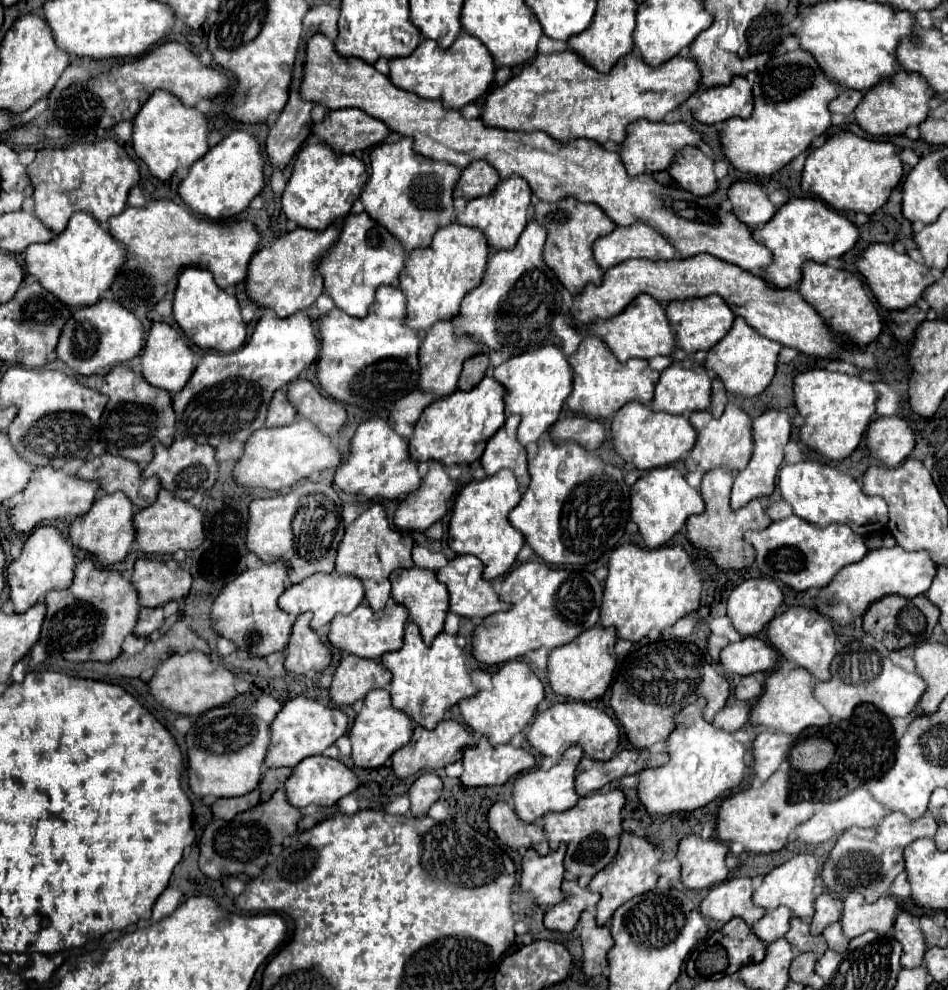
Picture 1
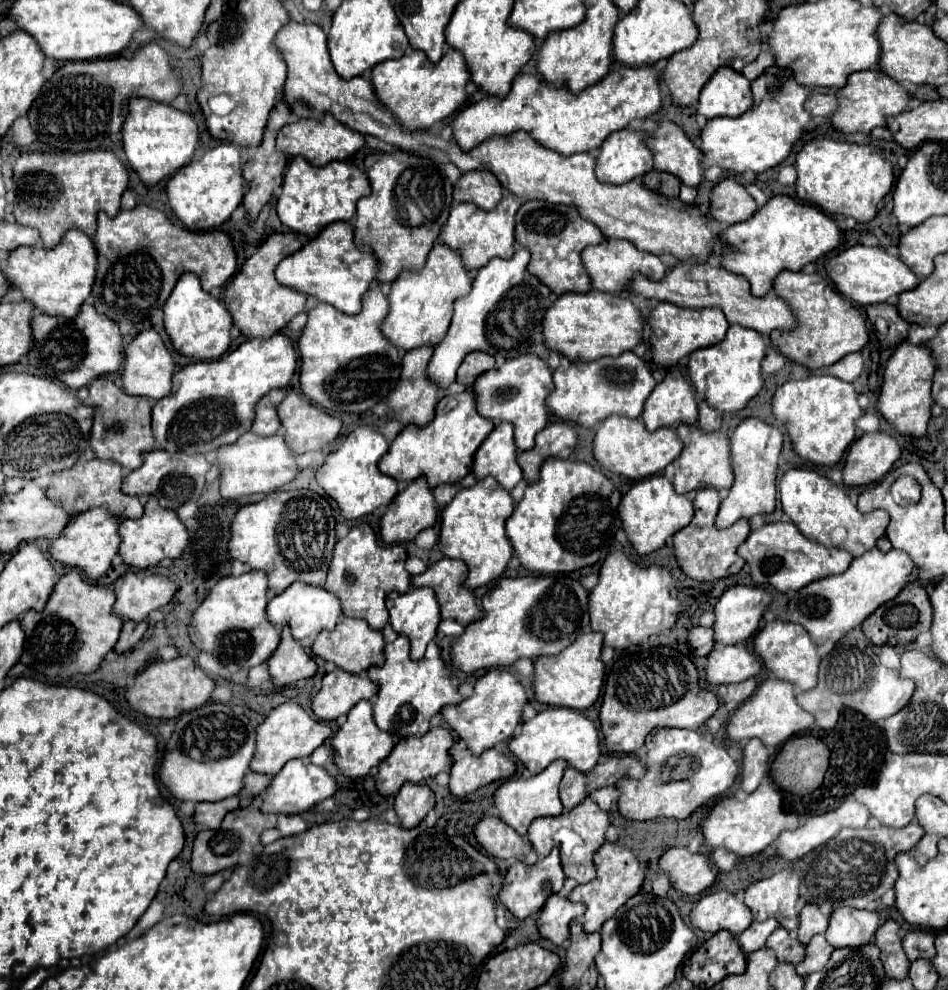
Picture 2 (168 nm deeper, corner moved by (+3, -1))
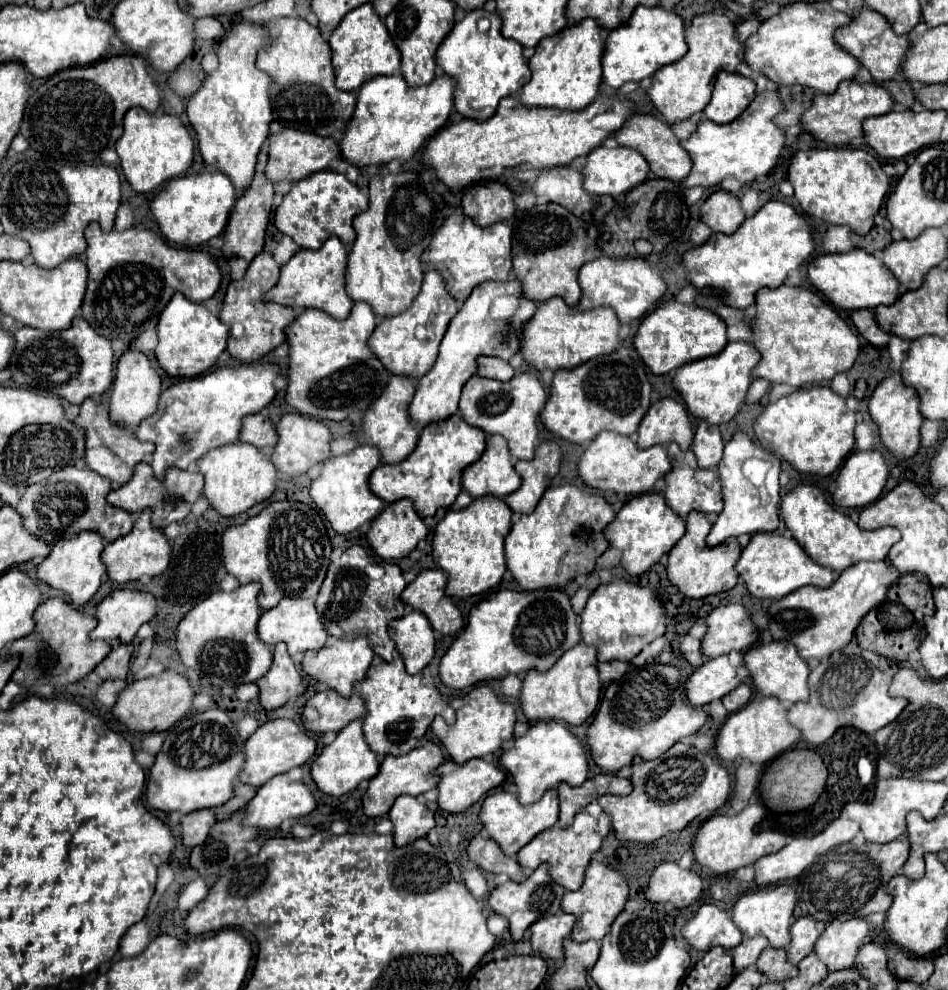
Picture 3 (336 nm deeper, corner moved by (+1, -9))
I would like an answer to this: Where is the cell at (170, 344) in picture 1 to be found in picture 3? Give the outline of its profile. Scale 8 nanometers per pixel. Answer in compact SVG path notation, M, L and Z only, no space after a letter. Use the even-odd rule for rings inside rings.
M129 350L117 362L109 400L109 418L119 426L137 428L141 420L145 420L149 414L153 414L153 410L157 410L159 394L161 394L161 378L153 368L151 360L137 350Z

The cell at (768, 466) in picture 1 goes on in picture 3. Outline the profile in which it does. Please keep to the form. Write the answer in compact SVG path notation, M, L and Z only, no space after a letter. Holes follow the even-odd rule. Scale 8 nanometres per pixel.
M737 432L731 442L725 446L723 458L717 466L717 474L719 474L719 482L721 482L721 490L723 490L723 510L717 516L709 536L707 536L707 546L719 546L721 542L725 542L731 536L741 536L741 534L755 534L755 532L773 532L779 526L779 504L761 504L759 498L759 490L743 476L741 466L747 458L759 456L757 450L763 450L761 446L757 446L753 440L749 440L743 432Z

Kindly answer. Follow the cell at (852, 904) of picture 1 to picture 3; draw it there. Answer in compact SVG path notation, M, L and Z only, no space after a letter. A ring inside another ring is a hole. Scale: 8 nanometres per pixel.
M861 918L831 922L815 944L815 954L829 972L851 968L861 942L869 934L869 924Z

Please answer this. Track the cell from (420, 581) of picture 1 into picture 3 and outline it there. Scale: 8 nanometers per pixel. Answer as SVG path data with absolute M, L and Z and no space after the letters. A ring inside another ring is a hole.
M409 610L403 618L393 620L389 624L389 632L391 638L395 642L395 648L399 652L399 656L405 662L405 668L409 674L419 674L435 656L435 636L433 636L433 628L429 624L429 620L419 612L419 610Z

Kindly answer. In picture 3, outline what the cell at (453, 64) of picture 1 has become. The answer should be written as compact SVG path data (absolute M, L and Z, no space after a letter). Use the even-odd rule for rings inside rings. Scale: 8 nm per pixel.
M399 74L397 76L377 76L369 82L365 82L361 86L361 90L357 92L357 104L355 104L353 118L349 120L349 126L345 128L345 134L339 140L341 158L357 168L389 164L393 160L407 162L425 144L425 140L429 140L435 132L439 132L447 124L447 120L453 112L453 92L455 92L455 82L445 74L435 78L431 84L419 86L419 88L409 88L407 82L403 82L403 76L399 76Z

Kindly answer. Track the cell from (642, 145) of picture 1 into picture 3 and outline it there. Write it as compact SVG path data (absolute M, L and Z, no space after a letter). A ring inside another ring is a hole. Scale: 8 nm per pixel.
M599 146L587 154L587 162L583 166L583 188L595 196L617 198L617 196L629 192L633 186L645 182L647 174L649 174L649 166L639 152L629 150L629 148L621 148L621 146L617 146L617 148Z

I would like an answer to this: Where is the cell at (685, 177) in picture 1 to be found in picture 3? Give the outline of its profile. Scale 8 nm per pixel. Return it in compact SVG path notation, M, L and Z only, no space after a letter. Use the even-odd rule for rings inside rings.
M633 114L633 116L629 116L627 122L613 136L615 136L619 146L637 150L647 160L651 172L657 178L667 178L671 182L681 182L681 178L685 178L691 170L691 158L681 148L679 140L675 138L675 134L669 128L669 124L665 124L663 120L659 120L653 114Z

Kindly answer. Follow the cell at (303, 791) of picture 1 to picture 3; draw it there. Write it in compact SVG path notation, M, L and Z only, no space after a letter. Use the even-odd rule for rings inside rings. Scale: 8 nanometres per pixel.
M279 774L271 780L267 780L263 786L259 786L257 794L245 806L245 818L241 824L253 826L259 830L273 830L273 828L279 828L279 824L283 820L307 816L309 812L315 810L315 806L317 806L317 800L313 798L311 790L303 782L291 782L287 774Z

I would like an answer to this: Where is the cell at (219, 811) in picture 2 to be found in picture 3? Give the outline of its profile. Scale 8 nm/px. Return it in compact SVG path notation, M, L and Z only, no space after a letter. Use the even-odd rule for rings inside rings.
M197 810L197 812L181 816L181 842L185 846L197 846L205 842L215 822L217 820L211 810Z

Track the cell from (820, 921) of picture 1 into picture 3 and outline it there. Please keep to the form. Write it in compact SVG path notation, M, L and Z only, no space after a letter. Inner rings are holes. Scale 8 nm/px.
M811 916L797 918L791 926L791 946L787 952L787 960L793 966L797 966L807 954L813 952L813 946L819 936L821 936L821 930Z

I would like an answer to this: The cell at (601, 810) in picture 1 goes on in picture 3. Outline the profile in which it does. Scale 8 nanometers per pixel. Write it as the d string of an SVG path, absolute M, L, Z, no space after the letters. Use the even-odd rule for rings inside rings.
M579 812L575 816L575 822L569 828L559 828L553 826L541 834L537 834L537 838L533 838L533 842L529 842L529 846L521 848L515 856L515 860L519 862L521 868L525 870L535 870L541 864L549 866L549 874L551 878L563 886L565 890L579 890L583 876L585 876L585 868L591 860L591 856L601 848L601 834L595 830L597 820L585 812Z

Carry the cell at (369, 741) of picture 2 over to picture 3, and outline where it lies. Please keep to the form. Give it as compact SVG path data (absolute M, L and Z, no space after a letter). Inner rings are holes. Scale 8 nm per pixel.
M353 720L315 758L315 762L311 764L311 778L315 780L315 784L321 792L331 794L331 796L343 796L343 794L355 790L361 780L371 780L377 774L377 770L379 770L379 762L363 738L361 722Z

